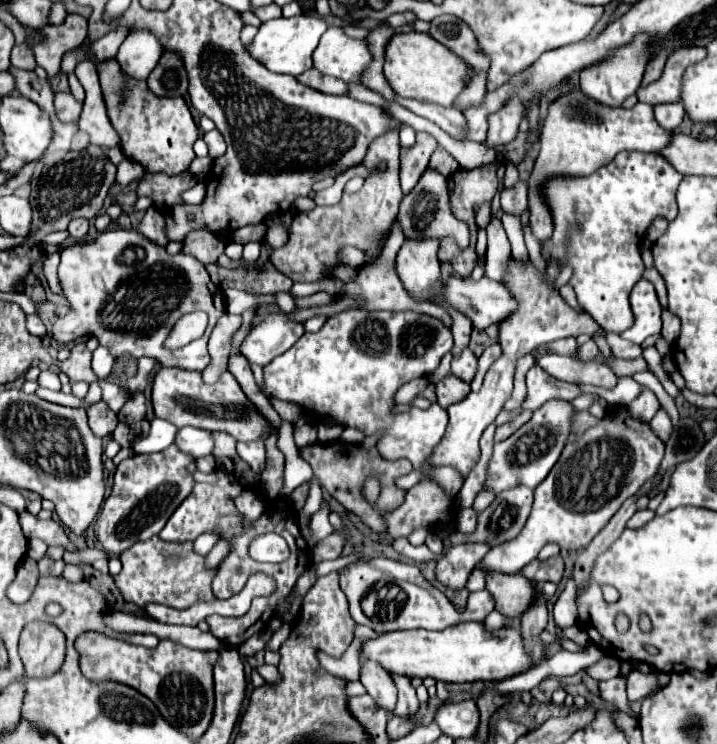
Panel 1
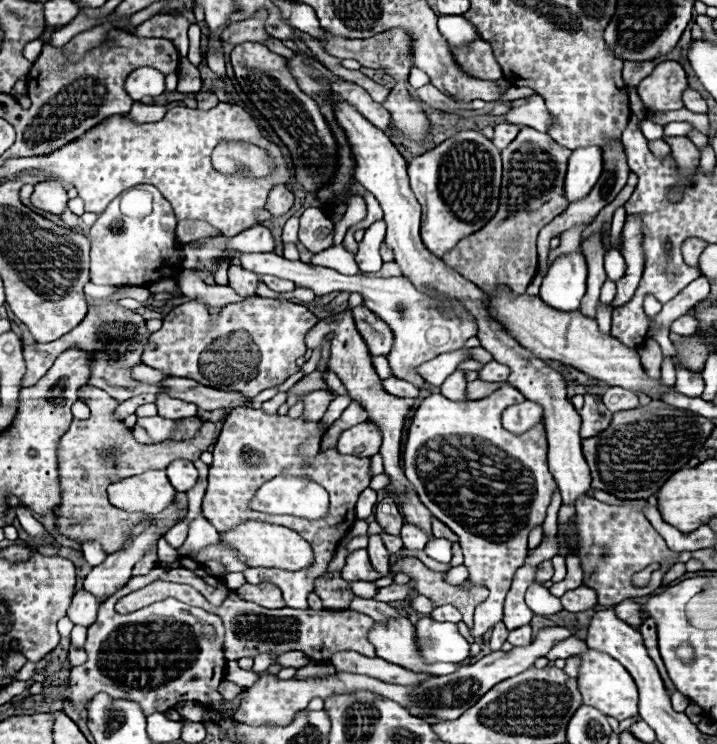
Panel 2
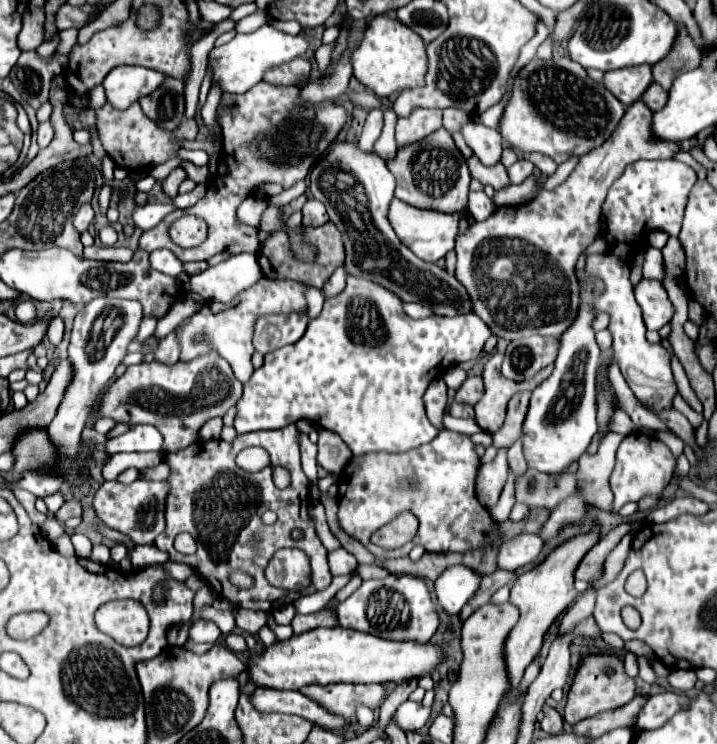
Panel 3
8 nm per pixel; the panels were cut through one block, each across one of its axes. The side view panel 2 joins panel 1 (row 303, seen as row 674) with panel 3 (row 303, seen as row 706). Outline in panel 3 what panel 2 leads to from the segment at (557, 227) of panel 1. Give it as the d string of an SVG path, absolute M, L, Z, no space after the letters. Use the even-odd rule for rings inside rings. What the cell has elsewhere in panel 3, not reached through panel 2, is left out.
M638 160L628 164L624 174L610 186L606 202L602 206L600 220L600 236L610 244L604 256L590 254L586 268L590 274L596 274L604 282L604 294L594 302L596 312L610 314L610 330L614 336L612 356L620 366L628 386L634 396L654 412L672 408L672 400L678 394L672 368L670 368L670 352L662 344L650 344L646 340L646 326L642 320L642 310L634 298L634 290L630 284L630 268L628 258L640 244L648 238L648 234L656 228L666 230L670 236L678 236L682 226L684 208L688 202L688 194L696 182L696 172L676 160Z

